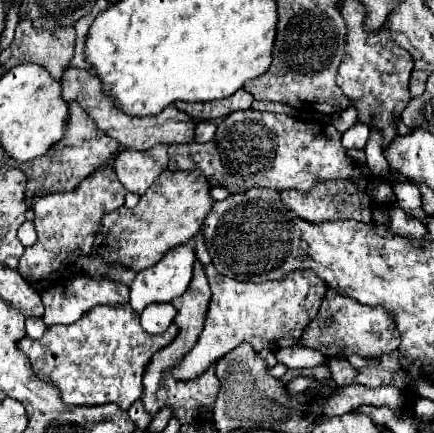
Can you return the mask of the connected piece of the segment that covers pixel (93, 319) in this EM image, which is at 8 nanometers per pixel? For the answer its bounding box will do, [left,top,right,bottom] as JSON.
[18,306,176,410]

